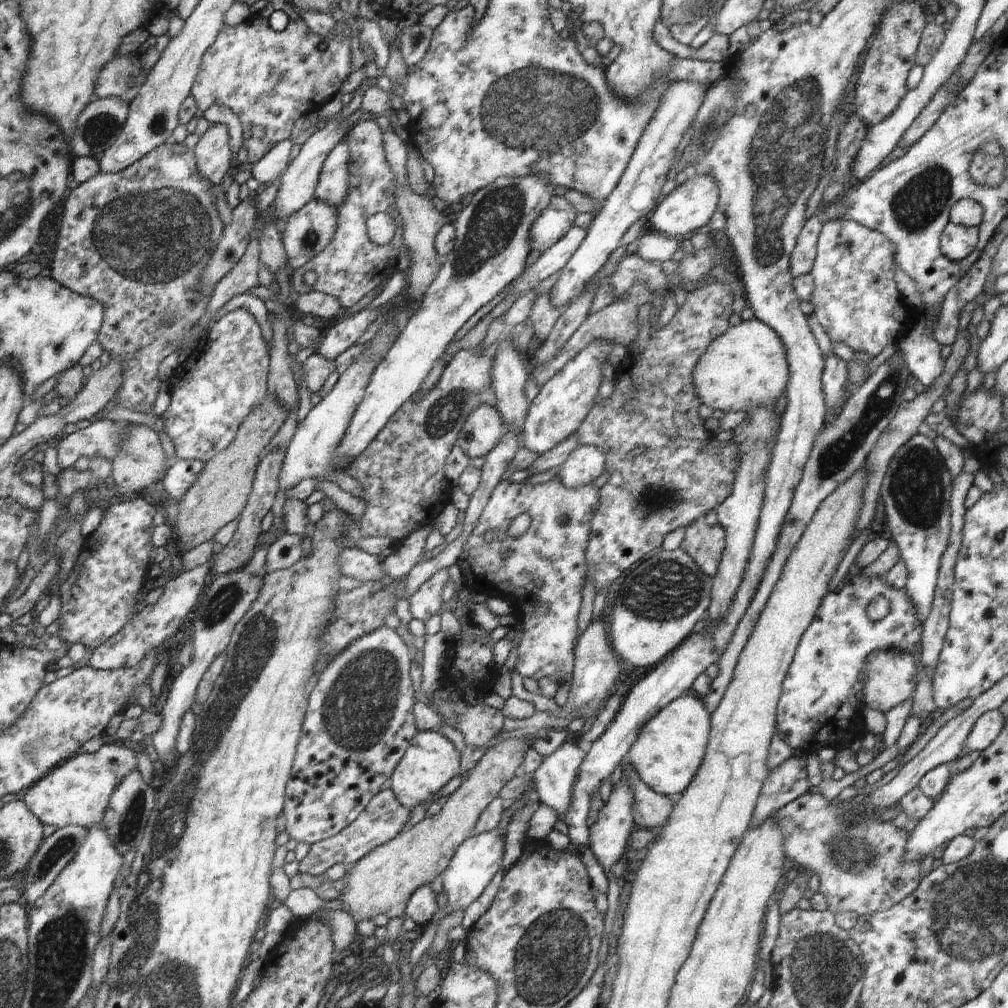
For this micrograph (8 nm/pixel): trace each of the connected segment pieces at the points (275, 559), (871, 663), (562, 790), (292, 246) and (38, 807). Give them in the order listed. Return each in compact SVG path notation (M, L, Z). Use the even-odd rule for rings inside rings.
M283 534L267 550L265 567L268 573L294 566L304 557L306 542L304 536Z
M896 648L874 650L872 654L866 656L866 664L864 664L863 702L872 710L880 710L885 714L914 695L914 686L917 686L916 673L914 659L908 652Z
M567 738L550 756L545 757L540 766L533 773L533 786L538 792L541 804L546 804L556 815L568 812L570 808L570 796L572 788L576 784L576 776L580 770L580 764L584 760L585 753L576 744L575 738Z
M322 200L308 202L288 218L281 238L289 269L301 268L326 248L334 238L336 220L336 208Z
M118 744L103 745L93 754L79 752L32 784L22 802L44 826L55 826L56 830L72 825L92 827L104 819L112 792L137 765L137 750Z

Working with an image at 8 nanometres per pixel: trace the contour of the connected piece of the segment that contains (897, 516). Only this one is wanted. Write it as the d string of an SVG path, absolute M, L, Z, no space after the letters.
M917 433L890 460L880 497L886 507L886 525L906 564L907 582L904 594L916 608L916 618L924 626L936 596L941 558L949 546L951 532L952 476L938 454L933 441Z

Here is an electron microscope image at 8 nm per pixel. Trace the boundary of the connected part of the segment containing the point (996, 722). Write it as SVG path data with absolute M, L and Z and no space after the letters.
M998 709L987 711L974 724L970 735L965 743L969 751L982 753L1002 732L1005 724L1002 714Z

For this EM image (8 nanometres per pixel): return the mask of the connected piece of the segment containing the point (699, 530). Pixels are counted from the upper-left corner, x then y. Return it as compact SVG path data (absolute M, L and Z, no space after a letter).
M704 516L685 527L686 536L682 548L689 558L707 576L714 577L718 571L724 550L725 532L720 524L707 526Z

